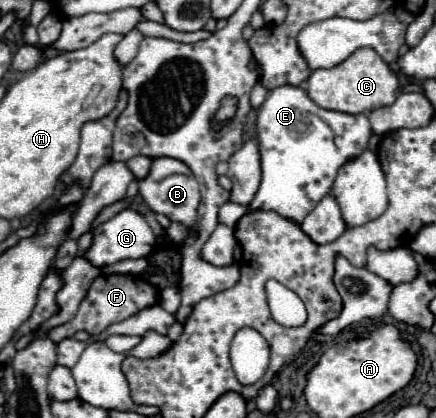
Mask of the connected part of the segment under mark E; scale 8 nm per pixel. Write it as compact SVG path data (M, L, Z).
M284 85L284 87L272 89L266 101L262 103L260 111L257 111L255 136L260 145L262 177L256 197L250 203L250 209L276 211L278 215L294 223L302 223L306 213L310 213L310 209L314 209L314 205L324 195L330 193L338 169L346 161L356 159L358 155L362 155L362 151L368 149L372 129L364 113L350 115L350 113L338 113L338 111L326 111L318 107L302 87Z

